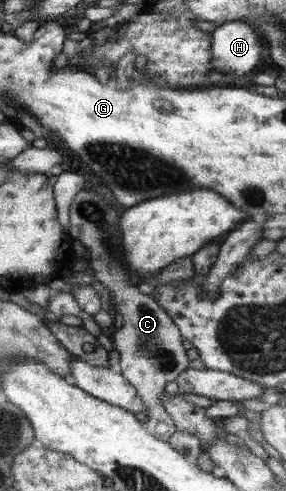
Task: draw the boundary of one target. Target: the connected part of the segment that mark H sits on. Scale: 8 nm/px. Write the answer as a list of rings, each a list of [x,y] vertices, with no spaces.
[[[236,20],[223,23],[216,28],[212,34],[212,63],[216,67],[216,72],[228,73],[232,77],[246,77],[248,73],[252,73],[256,69],[256,65],[262,59],[262,45],[260,43],[260,35],[258,29],[252,29],[250,25],[244,21]]]

